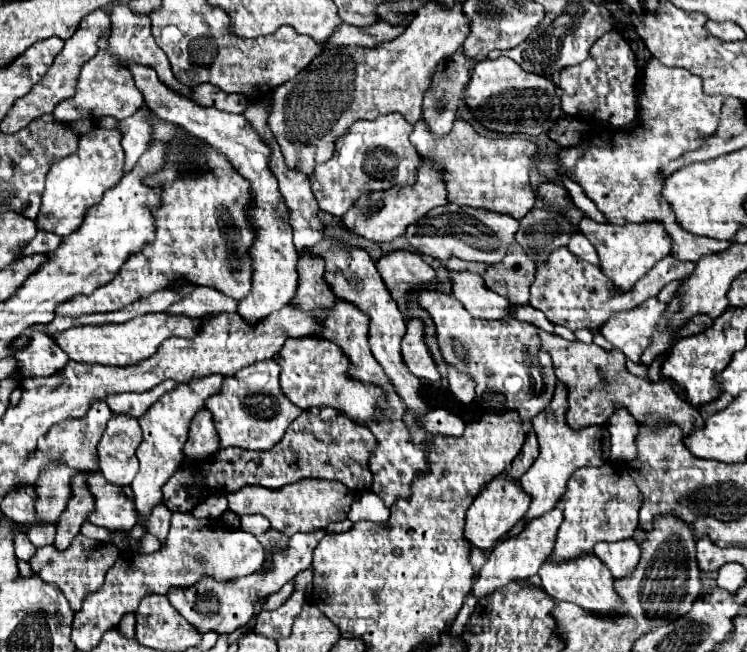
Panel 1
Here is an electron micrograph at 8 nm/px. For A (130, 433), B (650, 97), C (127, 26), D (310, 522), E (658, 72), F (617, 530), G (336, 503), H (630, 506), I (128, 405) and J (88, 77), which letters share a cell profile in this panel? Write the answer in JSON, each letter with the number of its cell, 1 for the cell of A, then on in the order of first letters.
{"A":1,"B":2,"C":3,"D":4,"E":2,"F":5,"G":4,"H":5,"I":6,"J":3}

